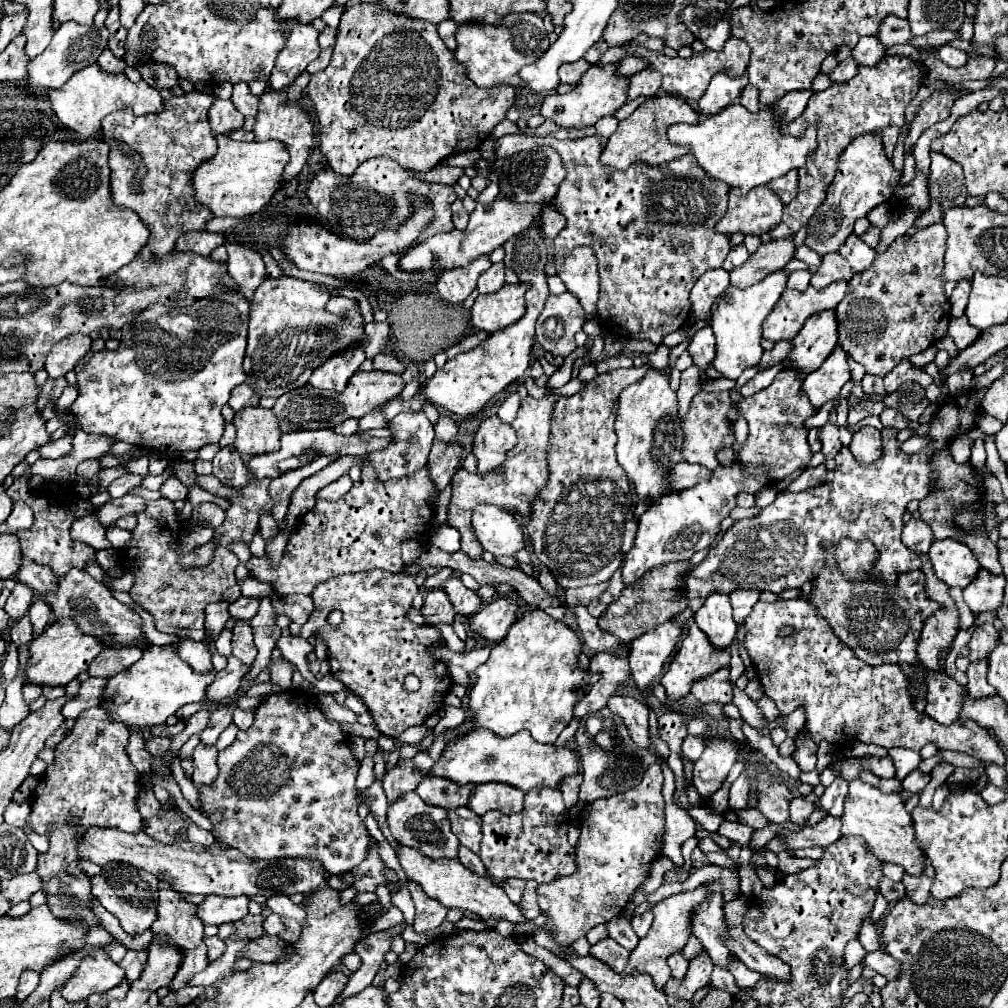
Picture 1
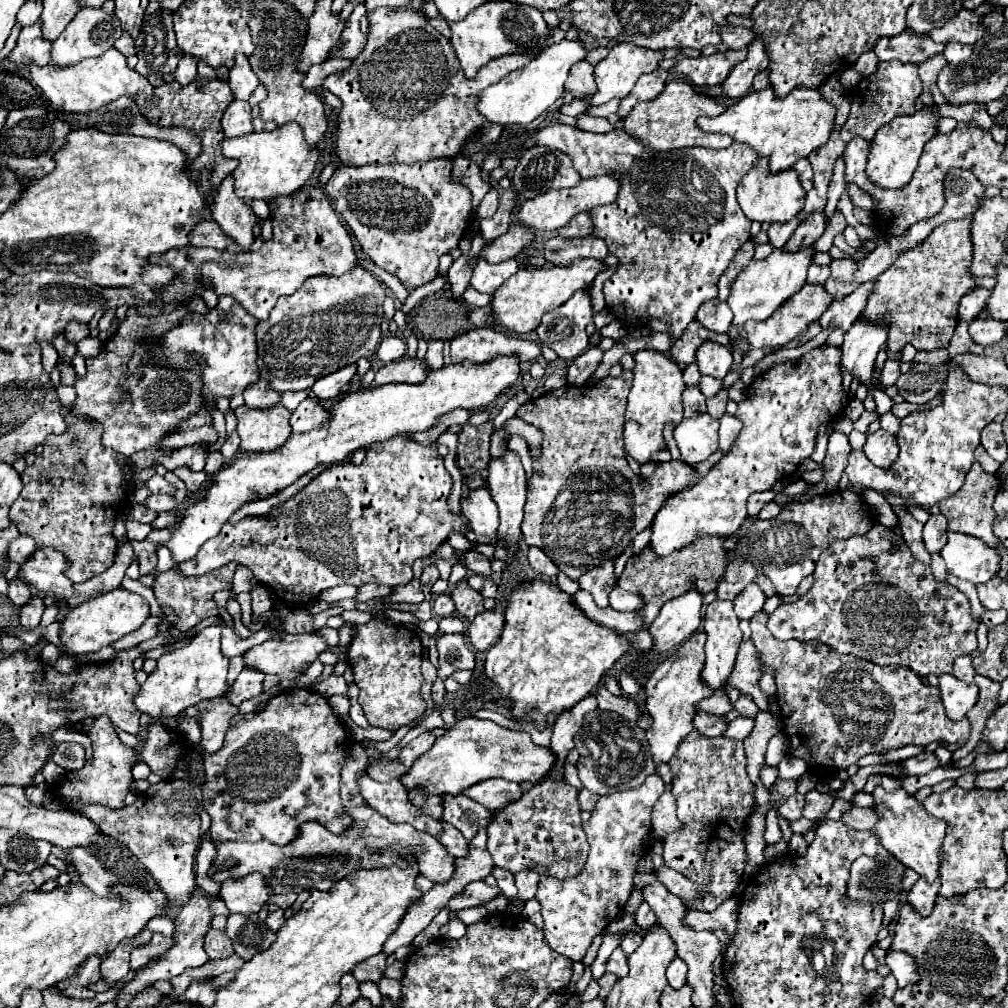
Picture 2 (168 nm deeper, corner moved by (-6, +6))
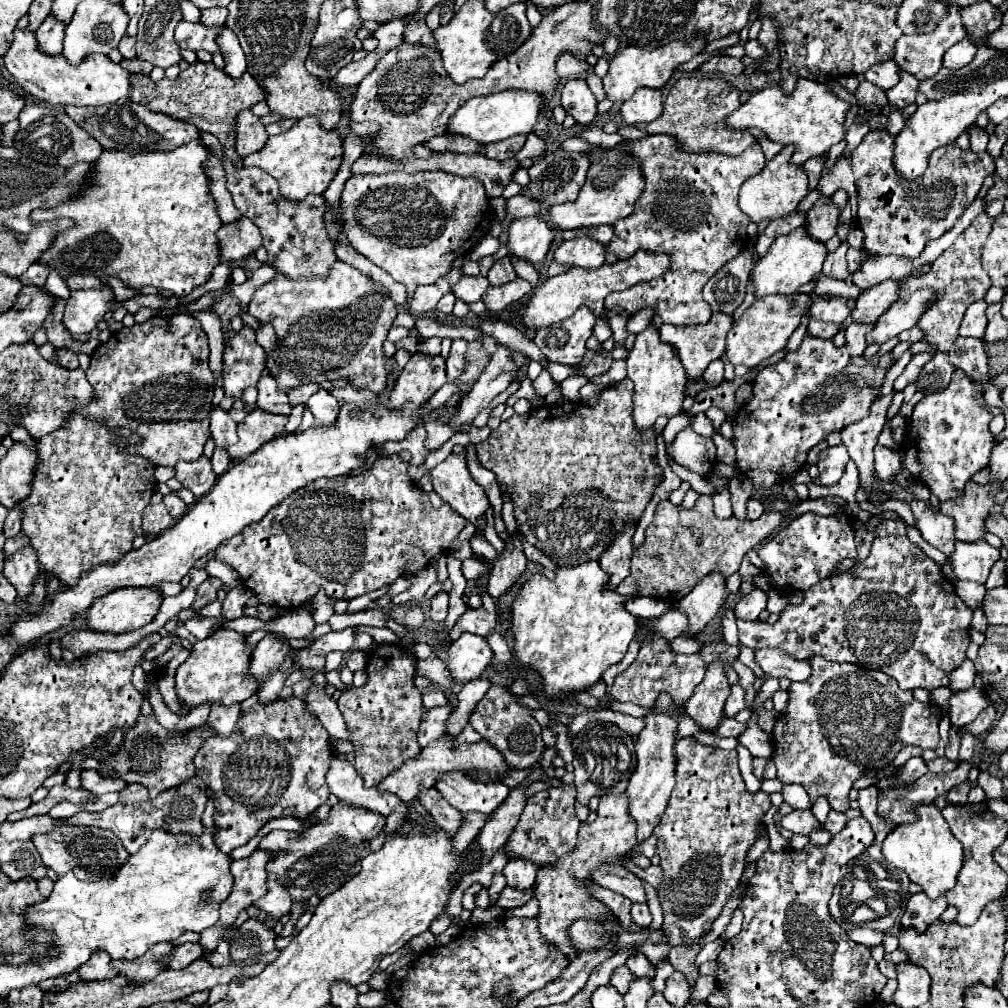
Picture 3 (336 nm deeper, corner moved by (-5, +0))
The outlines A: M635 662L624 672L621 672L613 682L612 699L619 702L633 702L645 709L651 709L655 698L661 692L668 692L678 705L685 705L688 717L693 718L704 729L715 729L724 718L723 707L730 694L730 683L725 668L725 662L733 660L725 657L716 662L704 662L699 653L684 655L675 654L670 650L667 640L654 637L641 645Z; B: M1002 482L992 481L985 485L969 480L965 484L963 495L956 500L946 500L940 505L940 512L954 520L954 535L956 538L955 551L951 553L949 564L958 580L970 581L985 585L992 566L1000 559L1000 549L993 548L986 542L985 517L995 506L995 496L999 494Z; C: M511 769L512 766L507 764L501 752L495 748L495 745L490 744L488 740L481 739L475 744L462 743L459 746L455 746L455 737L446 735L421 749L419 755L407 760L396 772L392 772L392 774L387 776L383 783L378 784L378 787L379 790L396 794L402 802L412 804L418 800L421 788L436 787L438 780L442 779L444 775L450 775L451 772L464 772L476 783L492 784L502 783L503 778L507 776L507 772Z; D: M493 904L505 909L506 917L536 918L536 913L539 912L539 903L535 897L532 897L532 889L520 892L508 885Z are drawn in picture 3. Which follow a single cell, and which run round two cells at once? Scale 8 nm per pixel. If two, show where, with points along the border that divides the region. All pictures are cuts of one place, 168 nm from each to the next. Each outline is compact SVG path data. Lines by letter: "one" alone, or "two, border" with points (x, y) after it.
A: two, border (708, 663), (704, 670), (703, 678), (691, 692), (685, 704)
B: two, border (984, 539), (974, 542), (956, 541)
C: one
D: two, border (532, 897), (520, 905), (505, 909)

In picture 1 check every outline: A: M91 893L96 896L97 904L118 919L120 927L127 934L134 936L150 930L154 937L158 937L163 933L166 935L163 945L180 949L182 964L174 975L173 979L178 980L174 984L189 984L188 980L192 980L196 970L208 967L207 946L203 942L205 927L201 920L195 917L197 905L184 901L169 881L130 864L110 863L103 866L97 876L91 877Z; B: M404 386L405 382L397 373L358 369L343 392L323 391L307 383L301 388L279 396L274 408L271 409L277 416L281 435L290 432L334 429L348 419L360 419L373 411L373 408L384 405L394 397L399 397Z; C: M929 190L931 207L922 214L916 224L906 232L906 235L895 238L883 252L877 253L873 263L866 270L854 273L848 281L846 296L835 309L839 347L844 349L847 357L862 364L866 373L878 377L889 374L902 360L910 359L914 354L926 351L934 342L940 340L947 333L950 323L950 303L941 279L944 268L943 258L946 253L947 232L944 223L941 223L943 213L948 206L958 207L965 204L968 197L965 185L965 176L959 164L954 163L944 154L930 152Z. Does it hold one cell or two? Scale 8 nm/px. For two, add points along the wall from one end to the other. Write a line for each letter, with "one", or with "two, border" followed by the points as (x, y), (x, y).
A: two, border (159, 877), (157, 918), (150, 929)
B: one
C: two, border (940, 222), (937, 221), (929, 226), (923, 226), (911, 236), (905, 235)

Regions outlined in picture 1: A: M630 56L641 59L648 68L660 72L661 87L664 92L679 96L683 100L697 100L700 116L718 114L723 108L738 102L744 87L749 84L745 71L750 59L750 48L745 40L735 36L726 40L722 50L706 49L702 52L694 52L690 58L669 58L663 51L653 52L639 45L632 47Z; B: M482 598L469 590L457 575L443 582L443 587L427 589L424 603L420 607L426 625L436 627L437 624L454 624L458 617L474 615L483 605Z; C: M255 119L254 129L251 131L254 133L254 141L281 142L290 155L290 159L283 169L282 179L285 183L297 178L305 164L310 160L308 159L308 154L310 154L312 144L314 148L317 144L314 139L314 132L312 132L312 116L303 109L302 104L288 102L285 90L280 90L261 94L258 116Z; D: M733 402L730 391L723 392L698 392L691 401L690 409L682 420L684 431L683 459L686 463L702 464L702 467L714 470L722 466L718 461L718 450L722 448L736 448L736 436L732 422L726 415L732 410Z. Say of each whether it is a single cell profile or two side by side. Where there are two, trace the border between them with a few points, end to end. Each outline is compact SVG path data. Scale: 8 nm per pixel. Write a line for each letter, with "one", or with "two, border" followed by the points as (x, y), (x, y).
A: two, border (744, 75), (731, 76), (724, 71), (718, 71), (709, 80), (698, 100)
B: two, border (442, 587), (450, 602), (458, 616)
C: one
D: one

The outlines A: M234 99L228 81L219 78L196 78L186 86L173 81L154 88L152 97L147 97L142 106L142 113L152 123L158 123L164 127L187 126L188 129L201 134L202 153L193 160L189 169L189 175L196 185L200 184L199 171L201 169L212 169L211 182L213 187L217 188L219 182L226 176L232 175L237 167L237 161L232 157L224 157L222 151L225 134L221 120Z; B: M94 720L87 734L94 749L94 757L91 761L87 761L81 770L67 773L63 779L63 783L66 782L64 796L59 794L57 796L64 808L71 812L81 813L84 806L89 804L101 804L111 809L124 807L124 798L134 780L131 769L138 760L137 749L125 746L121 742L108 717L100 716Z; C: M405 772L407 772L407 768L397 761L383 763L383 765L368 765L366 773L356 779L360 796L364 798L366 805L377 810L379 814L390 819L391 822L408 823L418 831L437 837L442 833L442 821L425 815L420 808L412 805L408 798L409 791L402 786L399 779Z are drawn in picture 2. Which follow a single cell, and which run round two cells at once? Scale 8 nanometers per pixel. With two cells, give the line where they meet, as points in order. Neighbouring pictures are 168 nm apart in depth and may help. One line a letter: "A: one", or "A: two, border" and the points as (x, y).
A: one
B: one
C: two, border (366, 773), (381, 782), (394, 778), (398, 779)

